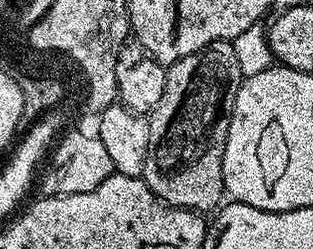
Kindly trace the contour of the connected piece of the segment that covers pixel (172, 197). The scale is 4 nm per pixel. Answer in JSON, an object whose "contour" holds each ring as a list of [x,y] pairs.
{"contour":[[[213,41],[207,47],[168,66],[163,96],[159,103],[155,103],[153,112],[148,114],[149,142],[143,174],[147,187],[159,200],[166,201],[177,209],[192,209],[202,215],[208,214],[208,209],[216,210],[222,204],[226,196],[223,183],[223,151],[227,143],[235,95],[242,80],[239,58],[235,56],[235,47],[228,41]]]}

